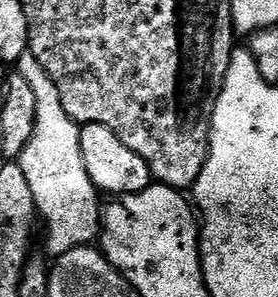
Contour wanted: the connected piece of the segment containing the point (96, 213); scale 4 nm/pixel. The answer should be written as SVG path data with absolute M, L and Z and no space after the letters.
M28 53L20 57L16 71L28 81L28 85L32 85L32 93L36 93L36 133L32 133L32 141L28 141L20 162L24 177L28 177L28 185L32 185L32 197L38 206L41 222L46 222L45 254L57 257L68 253L68 249L89 247L99 238L104 211L100 203L98 207L100 192L92 185L88 169L84 169L79 124L64 113L52 77L44 73L34 55Z

